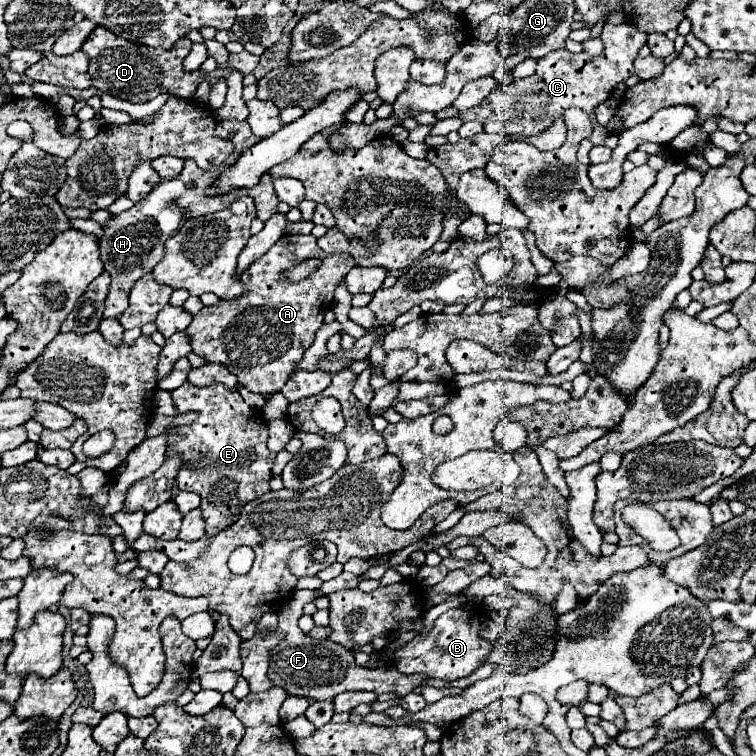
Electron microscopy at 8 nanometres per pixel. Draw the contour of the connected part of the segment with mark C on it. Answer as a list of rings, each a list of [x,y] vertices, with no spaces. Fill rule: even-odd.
[[[606,23],[600,38],[604,44],[604,51],[600,55],[592,57],[584,51],[570,53],[566,49],[552,51],[542,59],[538,59],[538,67],[534,75],[516,79],[510,85],[495,87],[480,105],[468,111],[458,111],[458,119],[478,121],[482,123],[486,133],[532,137],[546,131],[548,125],[556,117],[560,117],[562,111],[566,111],[568,107],[580,107],[590,115],[594,123],[594,133],[590,137],[592,145],[604,145],[608,137],[608,129],[598,125],[594,117],[594,107],[610,99],[614,85],[634,75],[634,59],[638,57],[642,45],[646,45],[646,33],[642,33],[632,23],[620,23],[620,25]]]

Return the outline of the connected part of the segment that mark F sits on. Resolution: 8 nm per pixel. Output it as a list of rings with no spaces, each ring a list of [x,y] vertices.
[[[296,589],[280,609],[278,617],[278,629],[284,631],[284,641],[272,649],[270,655],[270,669],[268,677],[282,687],[288,695],[300,695],[308,697],[312,701],[324,701],[332,699],[338,693],[362,689],[362,691],[374,691],[374,693],[396,693],[398,697],[406,697],[410,691],[414,691],[418,685],[422,685],[428,677],[424,675],[402,675],[394,667],[378,667],[378,669],[366,669],[358,667],[354,661],[354,653],[338,643],[314,643],[312,637],[304,635],[296,625],[302,617],[302,607],[306,603],[312,603],[316,599],[316,591],[308,589]]]

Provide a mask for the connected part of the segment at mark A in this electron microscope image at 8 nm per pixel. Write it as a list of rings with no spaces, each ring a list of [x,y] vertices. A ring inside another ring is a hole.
[[[282,235],[278,243],[242,275],[246,293],[242,293],[240,299],[218,301],[194,315],[186,329],[192,351],[206,361],[222,363],[238,377],[238,383],[252,393],[278,393],[324,323],[324,313],[332,307],[336,285],[354,265],[350,255],[324,255],[314,235]],[[306,259],[320,259],[322,263],[310,277],[290,283],[282,271]]]

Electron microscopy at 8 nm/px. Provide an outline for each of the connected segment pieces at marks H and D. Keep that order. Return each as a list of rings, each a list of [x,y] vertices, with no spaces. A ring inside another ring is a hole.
[[[186,159],[184,161],[184,171],[178,177],[168,179],[168,181],[160,181],[152,189],[152,193],[148,193],[142,201],[136,203],[136,207],[124,211],[120,215],[114,215],[108,223],[102,225],[104,233],[98,241],[98,245],[100,245],[100,253],[102,253],[104,271],[112,277],[110,291],[108,291],[108,297],[104,301],[104,317],[118,317],[128,307],[128,291],[132,289],[132,285],[140,277],[148,275],[156,267],[156,263],[162,261],[164,243],[172,235],[176,235],[180,225],[184,223],[184,211],[178,207],[178,203],[188,205],[188,219],[190,219],[190,217],[200,217],[200,215],[206,215],[206,213],[216,213],[220,209],[226,209],[238,197],[248,195],[256,201],[260,221],[268,221],[276,213],[278,197],[276,197],[276,191],[272,187],[270,177],[260,179],[260,183],[252,189],[236,189],[236,191],[232,191],[228,195],[222,195],[222,197],[206,197],[204,195],[206,187],[210,187],[210,183],[214,183],[214,179],[218,175],[220,175],[218,171],[216,173],[214,171],[204,171],[196,163],[192,163],[192,159]],[[204,205],[208,205],[208,211],[206,211]]]
[[[96,27],[88,41],[84,43],[82,51],[90,57],[90,75],[92,85],[100,91],[108,91],[118,99],[126,99],[130,103],[146,103],[154,99],[160,93],[172,93],[180,99],[192,99],[196,93],[196,87],[206,79],[206,73],[200,69],[186,71],[182,61],[188,55],[192,43],[184,37],[178,39],[172,49],[162,47],[146,47],[132,41],[122,39],[120,35],[114,35],[106,27]]]

